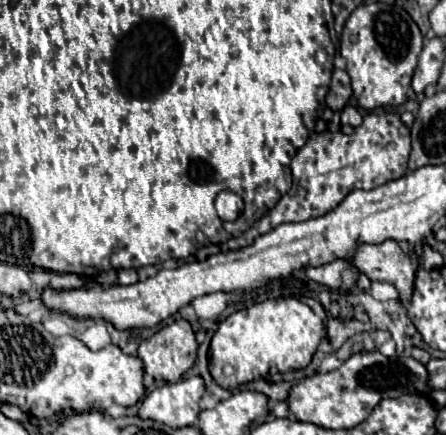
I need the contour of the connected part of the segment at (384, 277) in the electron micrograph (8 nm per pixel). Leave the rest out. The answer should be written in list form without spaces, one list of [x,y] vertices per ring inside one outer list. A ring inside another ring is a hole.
[[[384,240],[380,244],[360,244],[348,262],[370,280],[392,282],[400,292],[400,300],[410,300],[418,260],[414,254],[404,254],[394,240]]]

